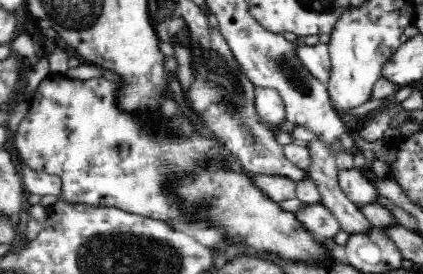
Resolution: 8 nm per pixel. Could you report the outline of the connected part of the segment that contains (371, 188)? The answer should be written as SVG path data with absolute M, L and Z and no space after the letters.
M355 168L348 171L337 172L339 185L347 195L347 198L357 205L357 208L365 208L367 204L377 203L377 188L371 181Z

